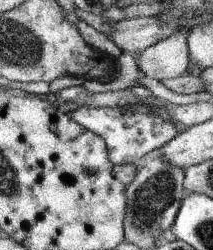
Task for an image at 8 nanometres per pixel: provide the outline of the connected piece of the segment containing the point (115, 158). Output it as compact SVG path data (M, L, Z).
M106 106L101 108L78 107L67 115L72 121L91 131L91 134L103 139L107 149L108 162L113 166L133 164L134 161L151 150L161 148L164 144L167 144L183 128L171 119L163 120L151 116L147 112L137 111L132 113L127 109L119 109L118 107L113 107L113 109Z

